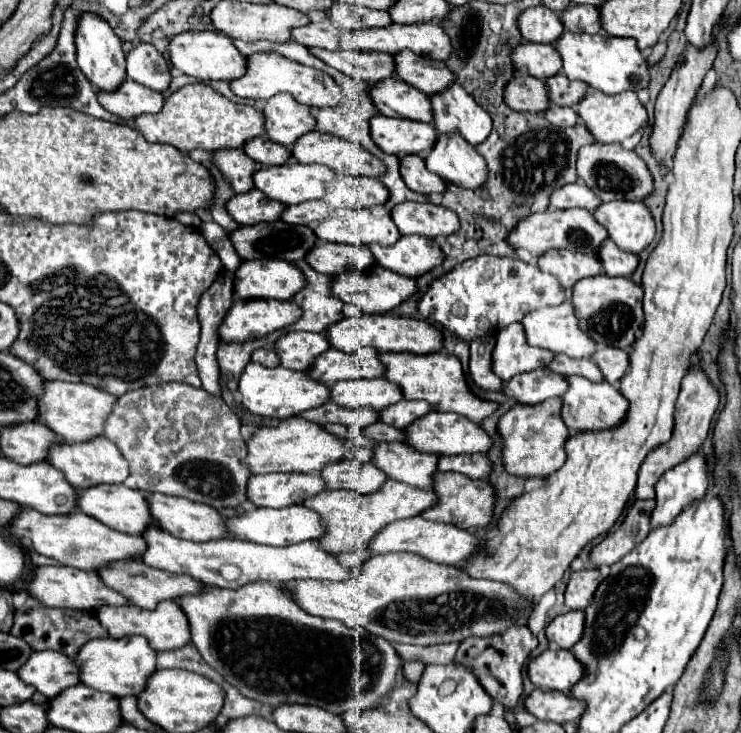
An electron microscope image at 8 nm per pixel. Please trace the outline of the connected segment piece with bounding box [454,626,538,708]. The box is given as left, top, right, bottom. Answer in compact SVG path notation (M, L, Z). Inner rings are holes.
M512 626L506 630L506 634L498 634L492 638L466 638L454 656L456 664L462 664L474 672L482 688L498 700L504 708L516 708L522 692L524 692L524 682L522 682L522 670L524 664L530 656L530 652L538 646L536 636L526 628L526 626Z

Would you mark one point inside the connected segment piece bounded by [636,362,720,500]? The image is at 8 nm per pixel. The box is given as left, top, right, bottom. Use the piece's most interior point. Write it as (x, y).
(698, 401)

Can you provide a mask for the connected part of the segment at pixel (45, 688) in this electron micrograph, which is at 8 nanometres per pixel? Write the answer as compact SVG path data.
M54 650L34 652L28 662L18 670L18 676L34 686L48 700L56 698L62 690L80 682L80 670L72 658Z

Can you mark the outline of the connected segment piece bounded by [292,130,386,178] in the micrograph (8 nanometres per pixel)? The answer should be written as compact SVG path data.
M308 132L304 134L292 148L292 156L300 162L300 164L324 164L328 168L332 168L336 174L348 174L348 176L368 176L368 178L380 178L382 174L386 174L386 166L372 156L364 146L348 142L344 138L338 138L334 134L326 134L326 132Z

